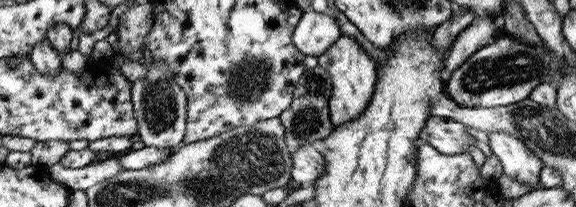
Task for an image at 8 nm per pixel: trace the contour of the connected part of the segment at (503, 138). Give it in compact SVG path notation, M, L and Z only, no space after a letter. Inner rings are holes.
M489 132L488 137L492 153L502 163L502 168L509 177L530 183L533 190L541 188L540 171L544 169L544 162L536 152L509 132Z

